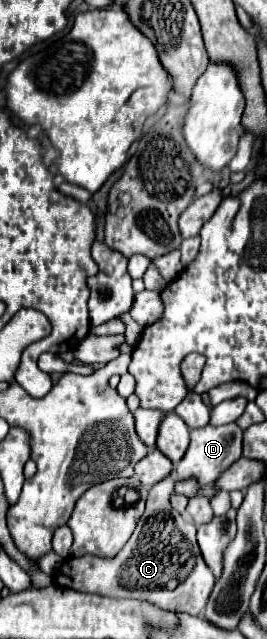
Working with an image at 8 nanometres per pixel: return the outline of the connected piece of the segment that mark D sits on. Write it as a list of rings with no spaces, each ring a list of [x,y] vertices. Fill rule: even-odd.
[[[231,422],[231,424],[223,424],[223,426],[203,426],[197,430],[191,430],[191,444],[187,448],[187,454],[183,456],[183,460],[177,464],[175,472],[179,476],[179,480],[191,478],[195,476],[199,480],[199,490],[201,494],[205,494],[207,498],[211,498],[215,492],[219,492],[215,488],[215,480],[235,462],[241,458],[241,444],[243,444],[243,430]]]

